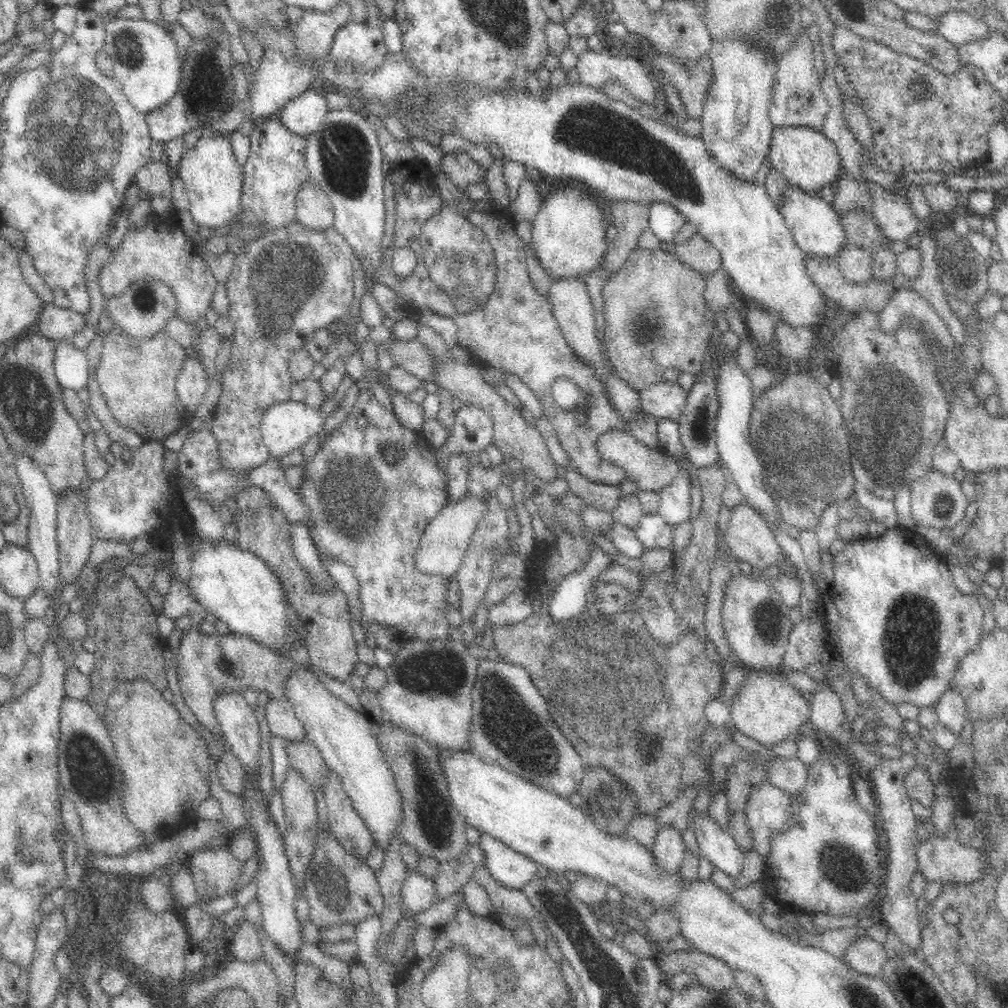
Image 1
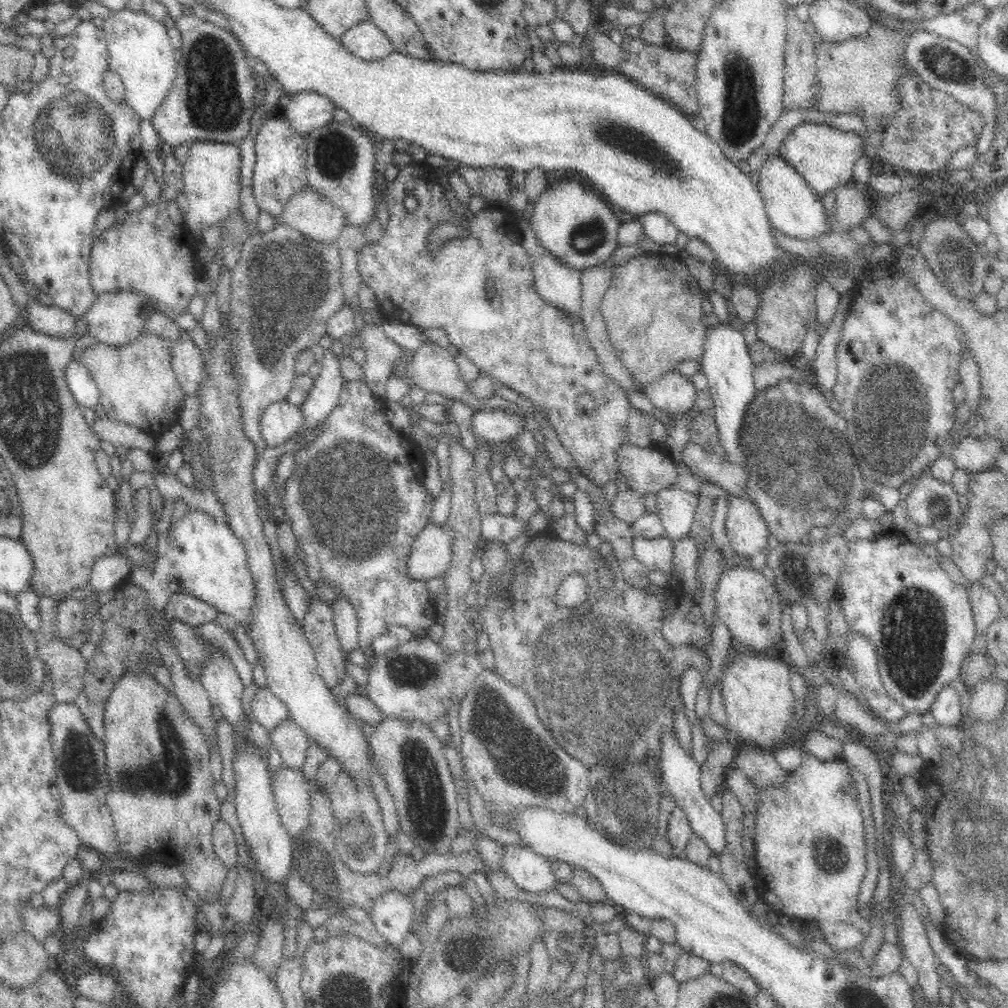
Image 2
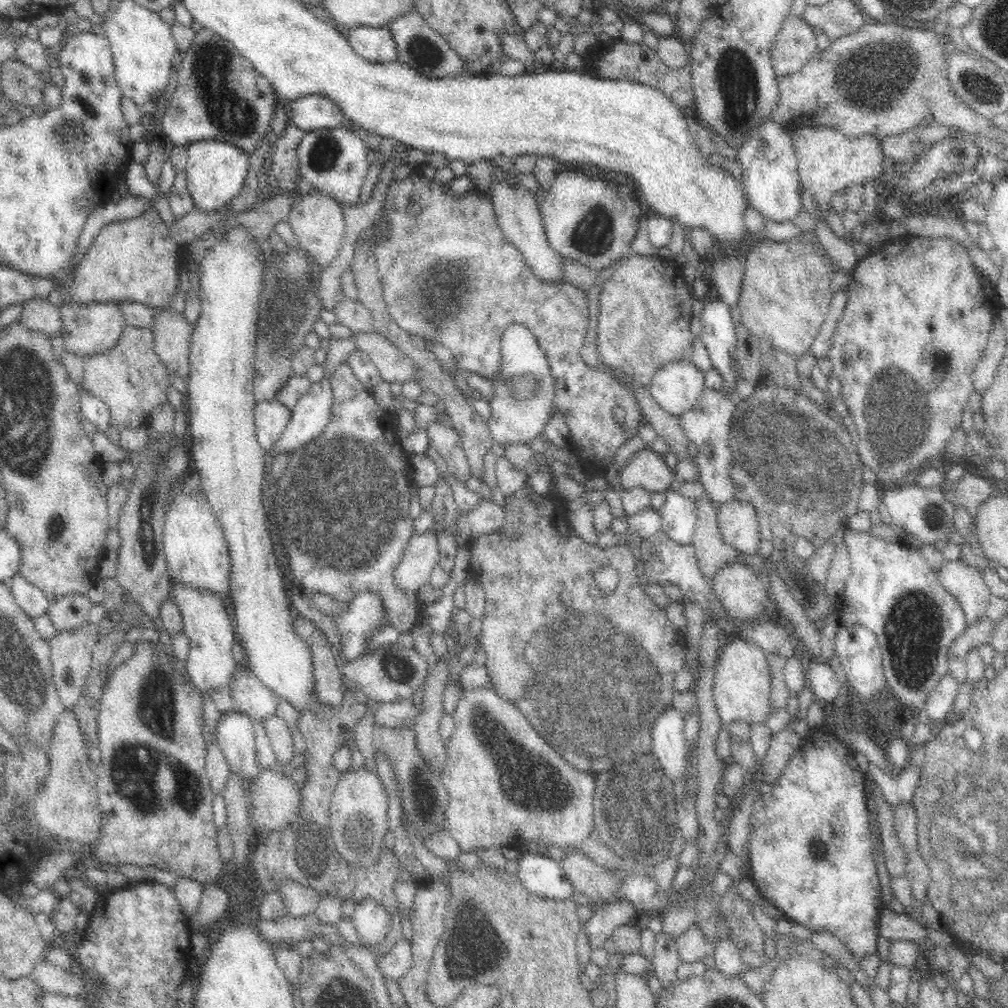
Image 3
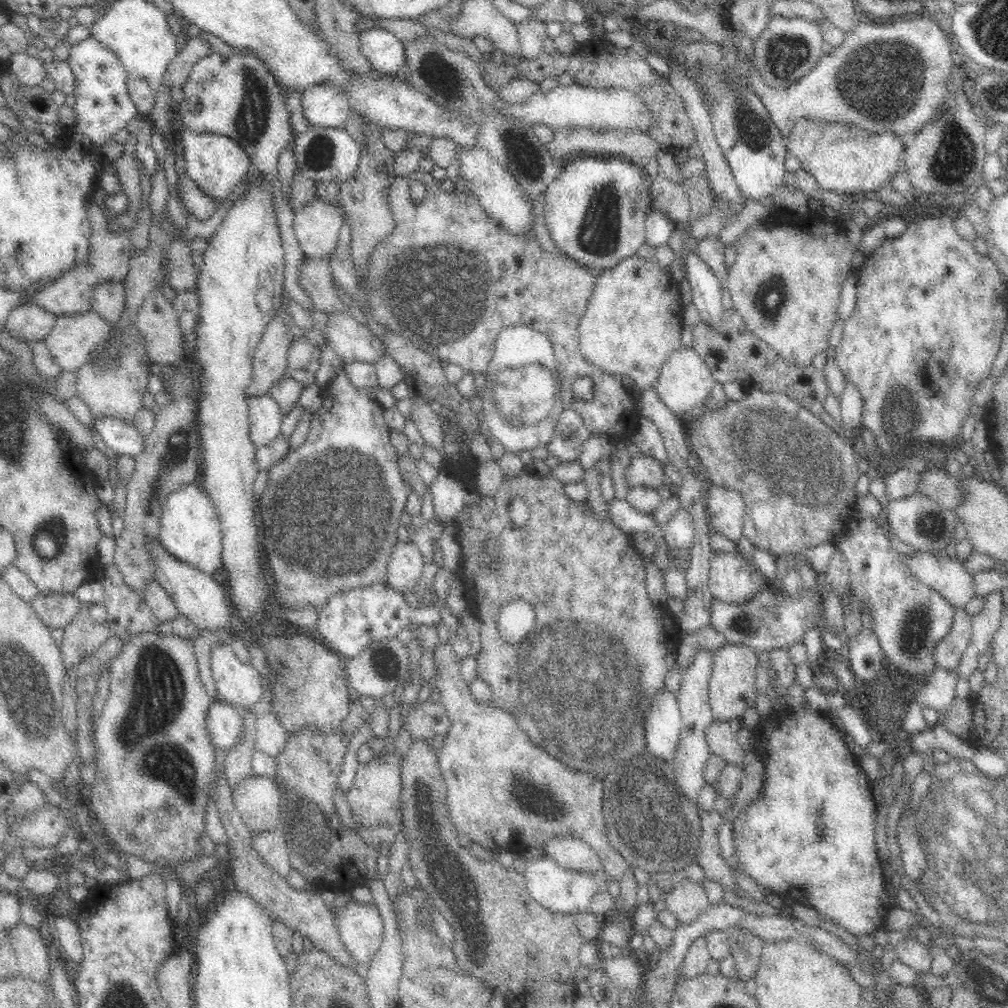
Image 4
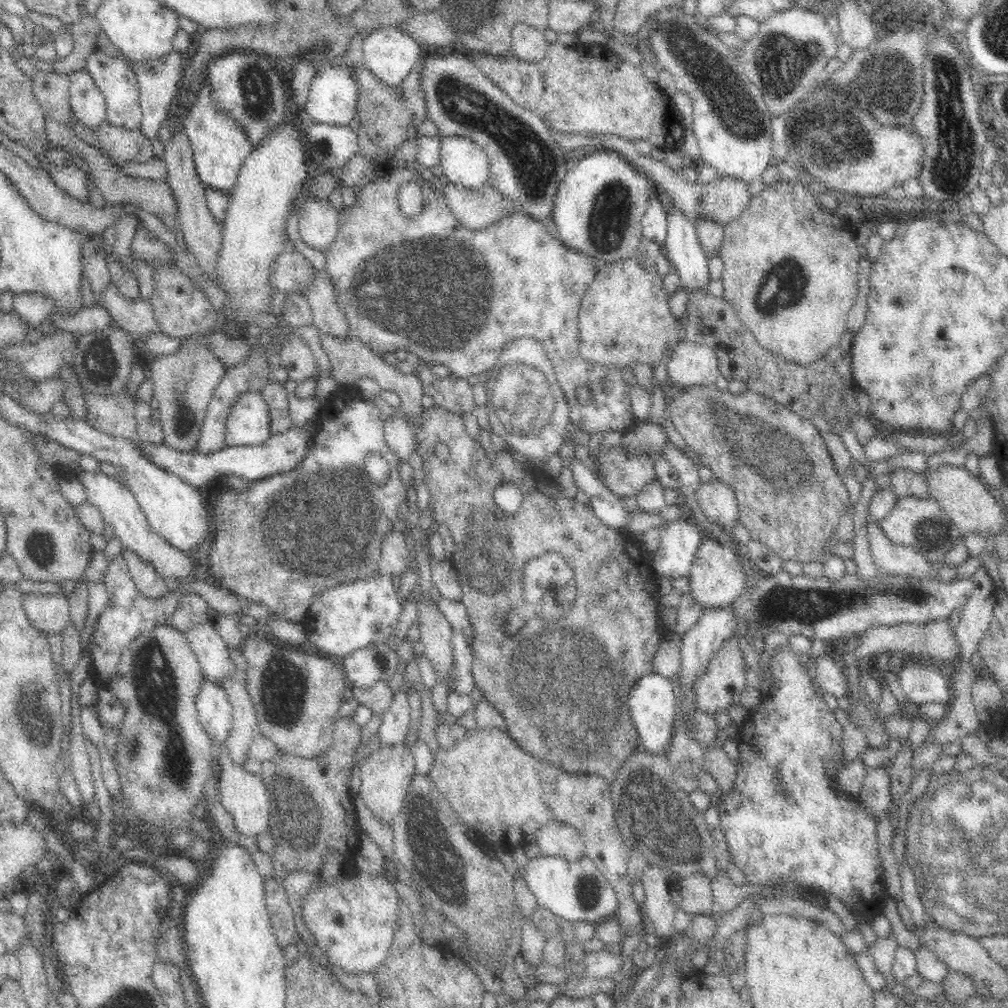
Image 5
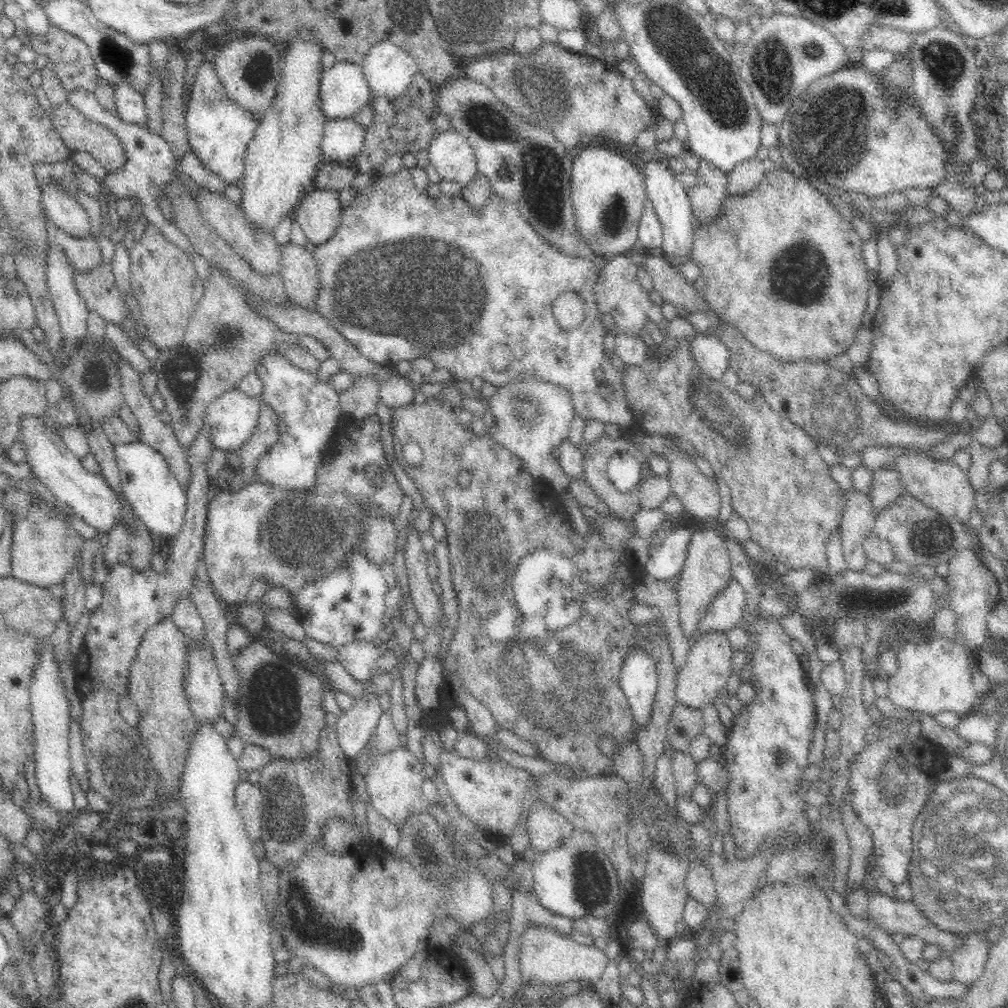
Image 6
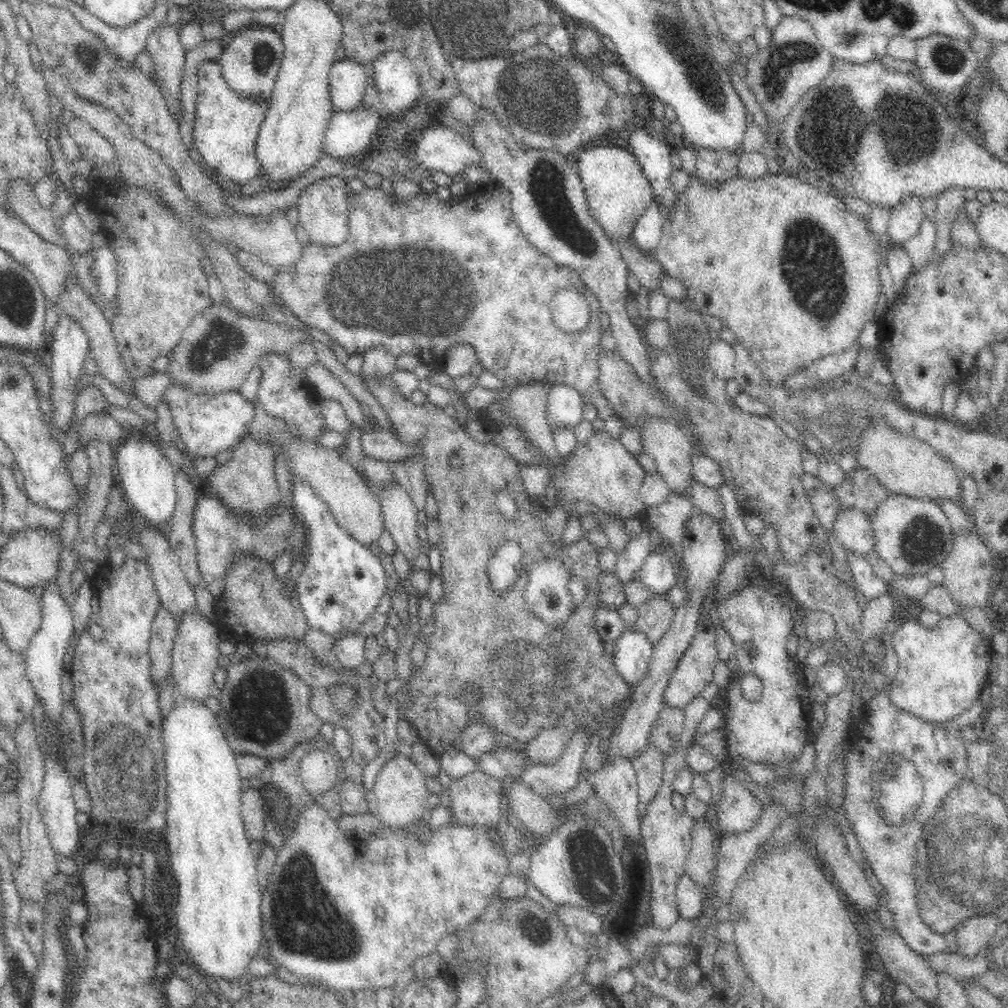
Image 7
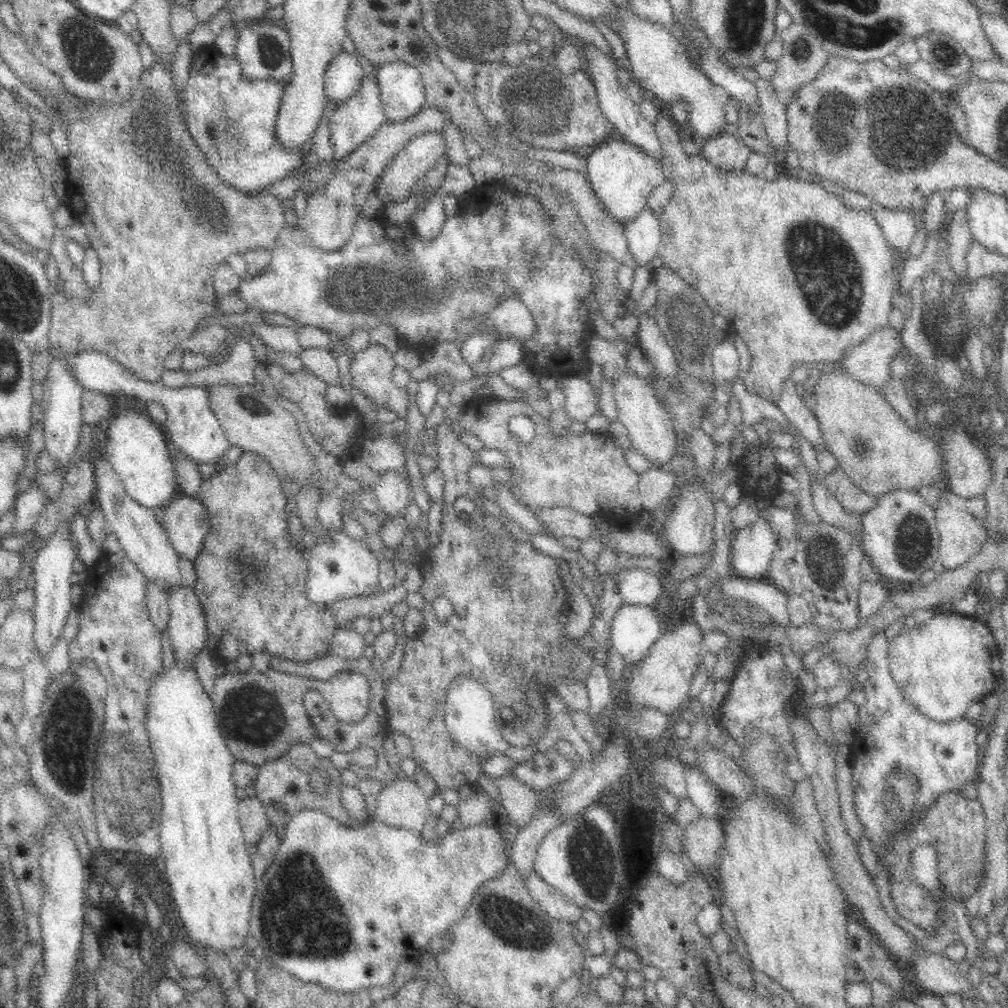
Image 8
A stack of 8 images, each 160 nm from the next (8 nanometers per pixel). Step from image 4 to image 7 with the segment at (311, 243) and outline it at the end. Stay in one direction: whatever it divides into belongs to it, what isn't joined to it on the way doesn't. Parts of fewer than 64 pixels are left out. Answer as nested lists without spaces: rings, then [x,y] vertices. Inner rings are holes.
[[[328,176],[309,184],[297,200],[299,224],[304,227],[309,242],[325,247],[336,247],[346,242],[349,235],[349,210],[346,199],[352,193],[348,181],[338,176]]]

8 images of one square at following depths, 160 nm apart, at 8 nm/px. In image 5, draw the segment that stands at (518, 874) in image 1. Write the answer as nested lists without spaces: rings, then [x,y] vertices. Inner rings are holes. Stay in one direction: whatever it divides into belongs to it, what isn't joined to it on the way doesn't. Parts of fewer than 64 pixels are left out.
[[[585,854],[574,861],[568,861],[558,856],[541,856],[532,859],[526,867],[524,879],[528,883],[532,896],[538,899],[539,907],[546,908],[557,918],[566,922],[598,923],[616,915],[619,903],[612,884],[604,877],[604,874],[594,865],[594,861]]]

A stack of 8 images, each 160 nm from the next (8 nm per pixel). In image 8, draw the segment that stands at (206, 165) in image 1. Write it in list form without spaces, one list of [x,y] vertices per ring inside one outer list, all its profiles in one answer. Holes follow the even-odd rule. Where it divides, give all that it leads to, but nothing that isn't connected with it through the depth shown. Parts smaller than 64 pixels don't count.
[[[213,43],[195,51],[187,73],[183,92],[189,133],[224,182],[254,193],[294,175],[306,162],[311,140],[300,148],[286,148],[277,140],[276,121],[287,81],[248,78],[236,55],[222,54]]]

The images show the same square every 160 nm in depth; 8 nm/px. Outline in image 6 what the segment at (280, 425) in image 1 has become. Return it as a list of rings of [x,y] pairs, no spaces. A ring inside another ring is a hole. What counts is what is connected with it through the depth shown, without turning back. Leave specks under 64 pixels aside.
[[[240,389],[232,390],[216,398],[203,417],[203,428],[213,450],[230,451],[240,449],[255,432],[259,418],[260,400],[249,398]]]

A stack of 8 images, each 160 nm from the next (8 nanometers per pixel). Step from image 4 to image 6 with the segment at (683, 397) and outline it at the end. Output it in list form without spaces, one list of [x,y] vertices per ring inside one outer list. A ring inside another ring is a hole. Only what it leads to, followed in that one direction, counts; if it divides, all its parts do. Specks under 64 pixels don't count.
[[[698,334],[691,340],[692,355],[702,373],[713,380],[721,380],[730,368],[728,347],[712,334]]]

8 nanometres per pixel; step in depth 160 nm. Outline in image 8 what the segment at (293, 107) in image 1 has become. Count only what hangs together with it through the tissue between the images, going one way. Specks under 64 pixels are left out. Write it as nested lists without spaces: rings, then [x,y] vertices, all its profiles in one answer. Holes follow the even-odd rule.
[[[340,48],[336,56],[332,56],[332,60],[328,62],[328,68],[324,72],[323,89],[329,102],[342,104],[358,90],[363,71],[356,57],[356,53]]]

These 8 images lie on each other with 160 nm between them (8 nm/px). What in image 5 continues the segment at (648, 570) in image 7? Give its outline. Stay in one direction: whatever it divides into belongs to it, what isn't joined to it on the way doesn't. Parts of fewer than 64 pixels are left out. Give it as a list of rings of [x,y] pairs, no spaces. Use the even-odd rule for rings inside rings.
[[[686,520],[666,525],[658,549],[651,554],[652,570],[656,576],[672,580],[687,576],[701,538],[699,529]]]

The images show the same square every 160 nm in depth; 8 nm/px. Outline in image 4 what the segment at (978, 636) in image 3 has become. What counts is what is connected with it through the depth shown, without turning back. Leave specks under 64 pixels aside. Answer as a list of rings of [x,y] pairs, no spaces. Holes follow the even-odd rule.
[[[955,608],[950,630],[933,649],[934,668],[954,671],[970,643],[970,624],[972,617],[962,609]]]

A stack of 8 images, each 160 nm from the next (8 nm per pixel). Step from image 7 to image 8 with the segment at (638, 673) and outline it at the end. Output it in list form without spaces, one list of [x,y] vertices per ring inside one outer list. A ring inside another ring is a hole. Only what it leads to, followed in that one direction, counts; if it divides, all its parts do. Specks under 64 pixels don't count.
[[[626,604],[614,614],[611,642],[626,665],[636,664],[660,638],[664,624],[650,604]]]

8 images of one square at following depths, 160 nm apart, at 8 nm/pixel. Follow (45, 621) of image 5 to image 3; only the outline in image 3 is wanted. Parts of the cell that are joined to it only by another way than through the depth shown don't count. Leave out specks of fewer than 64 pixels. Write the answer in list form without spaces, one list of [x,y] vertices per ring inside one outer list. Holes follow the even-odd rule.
[[[66,594],[49,602],[46,613],[59,633],[76,633],[87,624],[91,606],[86,595]]]

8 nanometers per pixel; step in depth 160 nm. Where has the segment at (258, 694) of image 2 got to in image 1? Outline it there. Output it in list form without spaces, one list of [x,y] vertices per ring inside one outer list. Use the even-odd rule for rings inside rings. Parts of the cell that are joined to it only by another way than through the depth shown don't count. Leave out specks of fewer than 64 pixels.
[[[272,696],[265,705],[264,718],[268,723],[270,736],[283,740],[294,740],[305,736],[304,729],[294,714],[290,701],[284,696]]]

